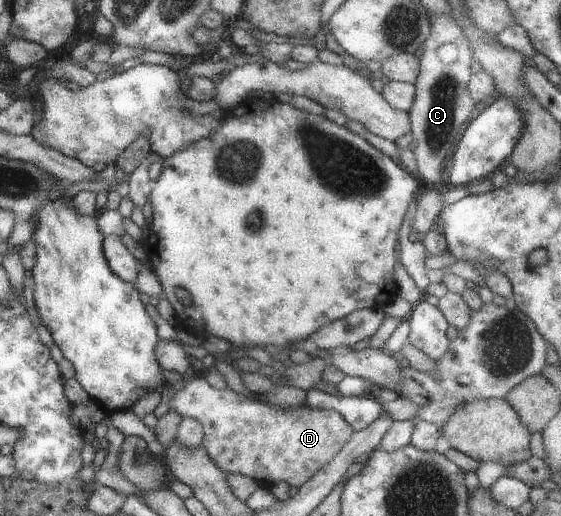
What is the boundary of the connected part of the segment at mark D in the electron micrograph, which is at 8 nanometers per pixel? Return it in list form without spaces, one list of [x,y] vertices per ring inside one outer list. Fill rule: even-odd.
[[[194,378],[177,390],[167,403],[168,411],[178,413],[183,418],[196,419],[202,425],[200,446],[207,452],[213,463],[224,473],[237,473],[253,478],[261,486],[268,488],[279,482],[298,488],[313,477],[343,447],[354,431],[352,427],[333,410],[310,408],[304,403],[293,410],[275,409],[255,399],[248,399],[230,388],[211,388],[204,378]]]

